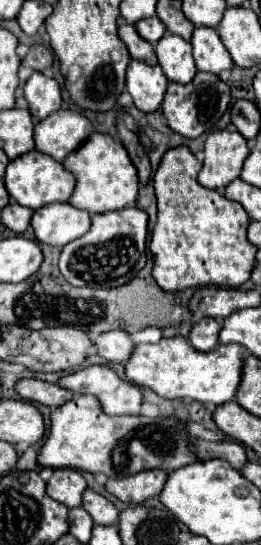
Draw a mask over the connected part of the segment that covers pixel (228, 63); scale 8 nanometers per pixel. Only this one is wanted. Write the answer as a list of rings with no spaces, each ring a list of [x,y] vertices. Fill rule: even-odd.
[[[196,27],[192,35],[192,51],[198,71],[218,75],[222,69],[230,69],[234,65],[230,53],[222,45],[216,29],[212,27]]]

